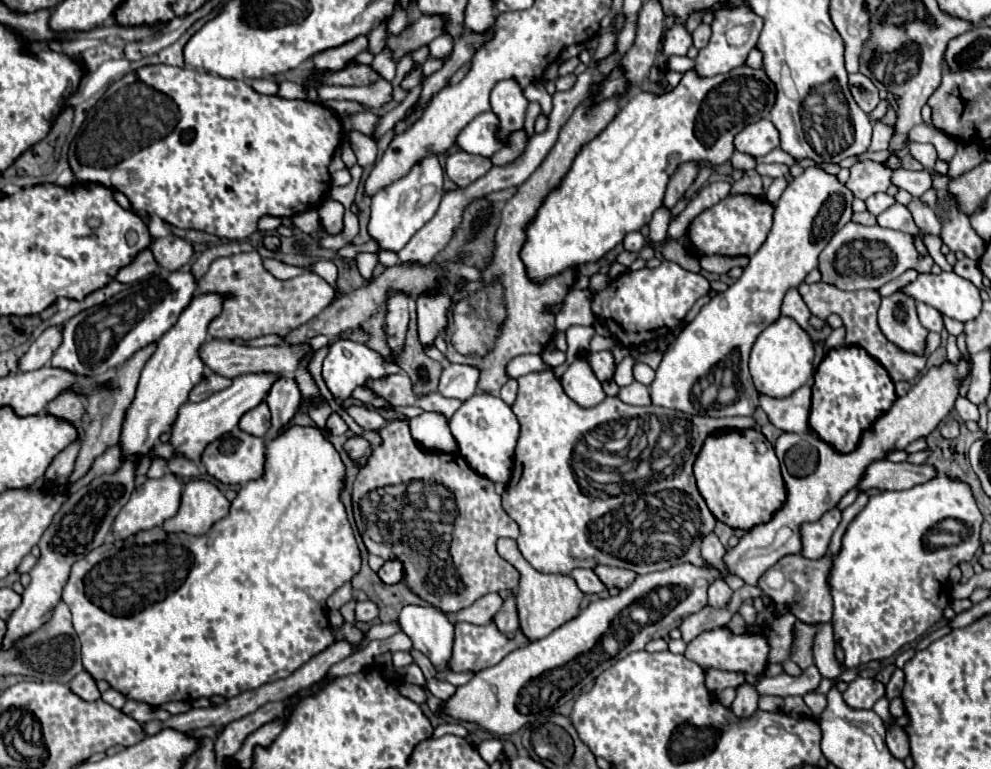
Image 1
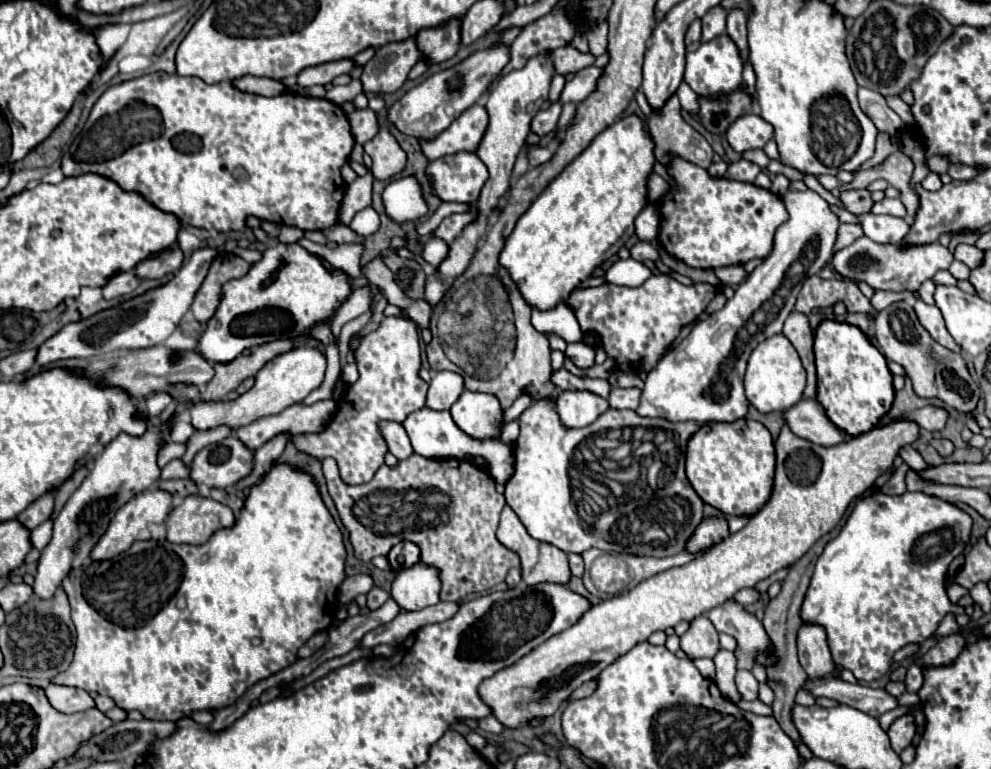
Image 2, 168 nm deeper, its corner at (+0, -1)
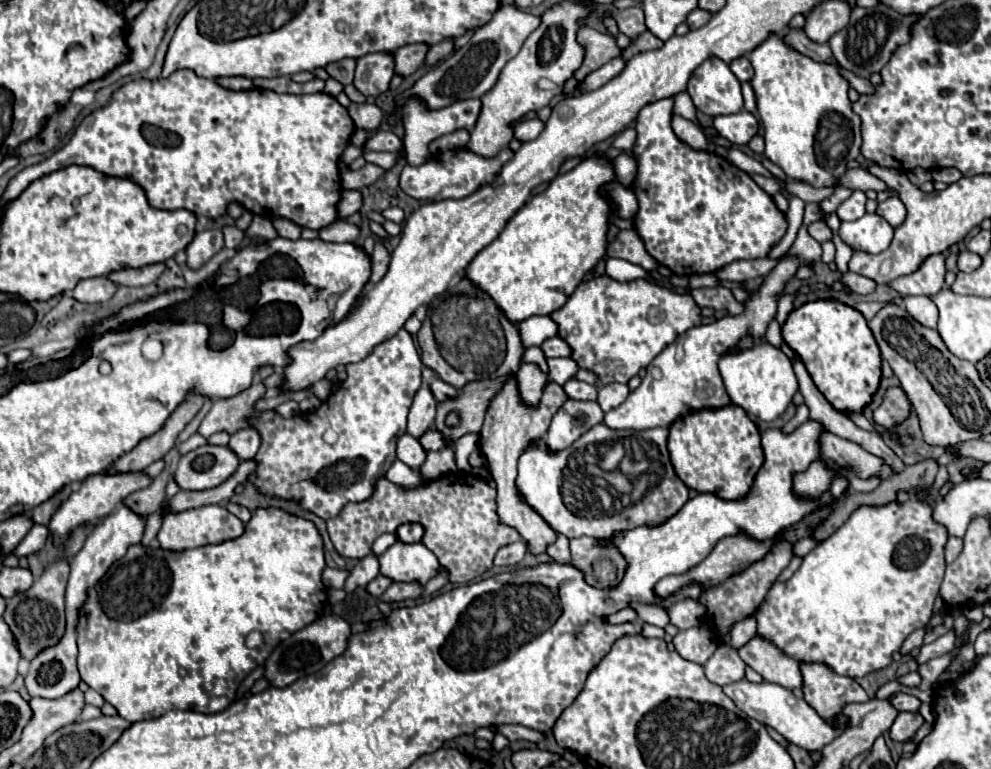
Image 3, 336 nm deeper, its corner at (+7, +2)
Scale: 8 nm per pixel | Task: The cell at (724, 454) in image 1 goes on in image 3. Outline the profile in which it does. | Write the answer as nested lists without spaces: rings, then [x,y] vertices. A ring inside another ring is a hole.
[[[738,405],[700,409],[676,419],[670,425],[668,451],[676,475],[694,491],[712,491],[722,499],[740,499],[752,485],[752,475],[764,463],[760,433],[754,421]]]

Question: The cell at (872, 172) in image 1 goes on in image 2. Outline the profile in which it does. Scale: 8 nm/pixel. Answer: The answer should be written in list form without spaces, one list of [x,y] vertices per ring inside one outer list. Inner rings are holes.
[[[861,188],[861,190],[845,190],[845,192],[841,192],[841,200],[843,200],[845,208],[849,212],[853,212],[853,214],[865,214],[873,206],[871,192],[867,188]]]

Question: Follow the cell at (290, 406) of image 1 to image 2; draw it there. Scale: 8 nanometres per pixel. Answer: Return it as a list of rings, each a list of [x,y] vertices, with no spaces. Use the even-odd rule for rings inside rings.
[[[283,432],[283,434],[277,434],[275,438],[271,438],[269,442],[265,442],[259,450],[255,450],[255,464],[253,464],[253,472],[239,482],[239,488],[247,488],[247,486],[253,486],[255,482],[261,480],[261,476],[273,466],[273,462],[279,460],[285,444],[287,444],[287,438],[289,434]]]

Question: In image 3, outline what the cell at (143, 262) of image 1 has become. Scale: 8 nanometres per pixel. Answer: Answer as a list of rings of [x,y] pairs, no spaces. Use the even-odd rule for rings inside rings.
[[[106,277],[84,279],[74,287],[74,299],[80,303],[100,303],[108,301],[116,291],[116,285]]]

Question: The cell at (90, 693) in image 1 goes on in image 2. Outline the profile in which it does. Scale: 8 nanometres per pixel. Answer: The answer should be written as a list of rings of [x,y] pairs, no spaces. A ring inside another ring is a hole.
[[[51,682],[45,688],[45,694],[47,694],[51,706],[55,706],[57,710],[63,710],[65,714],[81,712],[81,710],[95,706],[93,698],[85,690],[75,688],[75,686],[57,686]]]

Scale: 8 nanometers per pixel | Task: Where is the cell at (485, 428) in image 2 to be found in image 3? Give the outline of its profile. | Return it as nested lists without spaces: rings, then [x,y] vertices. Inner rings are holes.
[[[432,379],[432,381],[430,381],[430,391],[432,391],[432,395],[434,395],[436,401],[444,401],[446,397],[456,395],[456,389],[454,389],[452,385],[444,383],[442,379]]]

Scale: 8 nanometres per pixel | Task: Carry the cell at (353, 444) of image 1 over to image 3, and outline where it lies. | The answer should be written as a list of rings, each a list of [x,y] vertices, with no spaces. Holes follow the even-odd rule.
[[[400,329],[392,339],[380,343],[368,359],[362,359],[360,363],[352,363],[346,367],[348,379],[340,383],[332,395],[312,413],[296,413],[290,419],[284,419],[278,415],[274,409],[264,409],[258,411],[254,405],[258,399],[264,397],[266,387],[262,379],[254,379],[252,387],[248,391],[242,391],[240,395],[232,399],[222,399],[214,401],[212,409],[204,417],[204,421],[198,427],[198,433],[202,437],[210,437],[214,433],[226,431],[226,433],[236,433],[240,429],[252,427],[260,433],[262,445],[256,453],[256,469],[254,473],[248,475],[248,481],[256,487],[258,493],[274,497],[274,499],[284,499],[284,501],[294,501],[302,509],[312,511],[320,519],[332,519],[338,517],[344,505],[348,503],[360,503],[366,501],[374,495],[376,481],[386,475],[390,465],[396,461],[396,441],[406,433],[406,417],[408,409],[412,405],[412,399],[416,391],[422,385],[422,361],[420,355],[414,347],[412,335],[406,329]]]

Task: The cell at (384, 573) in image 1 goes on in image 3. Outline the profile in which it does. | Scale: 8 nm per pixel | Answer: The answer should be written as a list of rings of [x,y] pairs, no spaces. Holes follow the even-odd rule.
[[[404,523],[398,527],[398,539],[404,539],[404,543],[416,543],[424,535],[424,529],[420,523]]]

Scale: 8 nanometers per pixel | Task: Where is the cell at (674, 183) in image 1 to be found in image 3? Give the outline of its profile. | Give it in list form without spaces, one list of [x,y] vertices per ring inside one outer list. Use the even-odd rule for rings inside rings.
[[[674,115],[672,117],[672,129],[674,129],[678,139],[692,145],[694,149],[706,149],[708,139],[706,139],[704,131],[694,121],[688,121],[688,119],[680,117],[680,115]]]

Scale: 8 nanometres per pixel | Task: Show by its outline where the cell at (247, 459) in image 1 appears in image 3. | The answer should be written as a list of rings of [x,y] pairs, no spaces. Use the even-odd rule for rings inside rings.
[[[204,445],[180,457],[174,481],[182,491],[202,491],[224,483],[236,469],[240,459],[228,447]]]

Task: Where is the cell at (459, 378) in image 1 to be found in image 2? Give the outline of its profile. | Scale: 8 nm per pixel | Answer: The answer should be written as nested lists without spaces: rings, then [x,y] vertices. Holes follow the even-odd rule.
[[[447,370],[435,372],[427,392],[427,406],[433,410],[449,410],[463,392],[465,392],[465,384],[461,374]]]

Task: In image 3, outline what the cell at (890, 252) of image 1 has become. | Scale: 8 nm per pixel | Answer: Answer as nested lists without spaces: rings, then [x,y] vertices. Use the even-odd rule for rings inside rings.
[[[952,245],[946,253],[940,255],[932,255],[932,259],[926,259],[920,267],[920,271],[916,271],[916,275],[904,275],[900,279],[896,279],[896,283],[890,283],[890,287],[894,287],[902,297],[906,295],[926,295],[926,297],[934,297],[942,287],[944,287],[944,259],[948,253],[958,251],[960,245]]]

